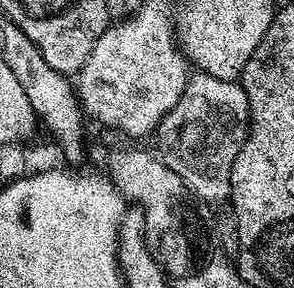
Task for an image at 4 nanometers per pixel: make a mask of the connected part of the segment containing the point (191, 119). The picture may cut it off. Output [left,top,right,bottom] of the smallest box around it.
[161,72,249,203]

